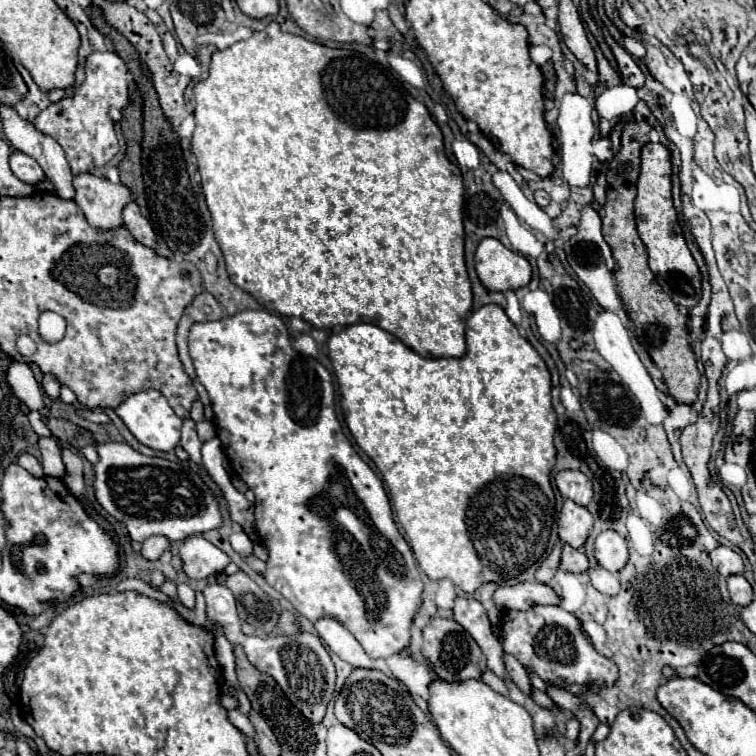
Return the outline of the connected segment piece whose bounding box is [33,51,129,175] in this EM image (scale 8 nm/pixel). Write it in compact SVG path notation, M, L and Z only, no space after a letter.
M91 53L85 63L85 83L75 89L73 97L63 97L57 103L51 103L45 111L41 111L33 125L43 135L53 137L65 151L65 157L71 165L73 175L89 173L91 169L99 169L109 163L117 151L119 143L113 131L113 119L109 115L109 107L117 107L119 111L129 103L127 95L127 67L117 53Z

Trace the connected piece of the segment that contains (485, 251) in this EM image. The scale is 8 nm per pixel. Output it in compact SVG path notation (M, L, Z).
M483 239L475 251L475 269L479 281L489 291L515 291L531 281L529 261L501 245L497 239Z

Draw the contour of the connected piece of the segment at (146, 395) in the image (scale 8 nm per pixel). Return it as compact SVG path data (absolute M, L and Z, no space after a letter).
M143 389L133 395L127 395L115 413L121 417L121 421L127 425L127 429L135 435L135 439L151 449L157 451L171 451L177 447L181 437L181 425L183 421L175 415L175 411L169 407L167 399L157 389Z

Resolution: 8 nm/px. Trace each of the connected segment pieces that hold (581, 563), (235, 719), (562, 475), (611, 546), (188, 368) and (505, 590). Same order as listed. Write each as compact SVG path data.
M563 545L559 569L571 571L571 573L583 573L583 571L587 571L587 567L589 567L589 563L587 563L587 557L583 551L577 551L569 545Z
M229 711L229 717L231 717L231 723L241 731L241 733L245 733L247 737L251 737L251 739L257 739L257 731L255 731L255 727L253 727L253 723L241 713L241 711Z
M559 471L555 477L555 485L565 499L575 501L577 505L589 505L593 497L591 481L585 473L579 471Z
M603 531L597 539L595 539L595 559L597 563L611 571L611 573L617 573L619 569L625 567L627 563L627 541L615 533L615 531Z
M201 293L193 299L193 303L187 307L183 319L179 321L177 327L177 349L179 349L179 357L183 363L185 373L195 379L195 369L191 365L191 357L187 351L187 335L191 325L201 323L201 321L219 321L223 317L223 309L219 305L219 301L211 295L211 293Z
M531 581L531 583L517 583L511 587L497 587L493 593L495 607L499 611L511 609L529 609L531 605L559 605L559 597L549 585Z

